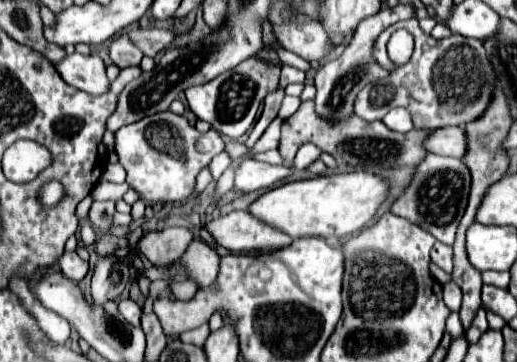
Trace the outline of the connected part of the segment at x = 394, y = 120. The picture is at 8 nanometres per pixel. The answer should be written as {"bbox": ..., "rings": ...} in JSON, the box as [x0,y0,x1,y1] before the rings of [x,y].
{"bbox":[384,109,414,133],"rings":[[[392,109],[384,119],[384,125],[388,127],[388,129],[392,129],[392,131],[400,131],[400,133],[408,133],[408,131],[412,131],[414,129],[414,125],[412,125],[412,117],[410,117],[410,113],[408,113],[408,109]]]}

